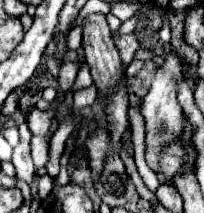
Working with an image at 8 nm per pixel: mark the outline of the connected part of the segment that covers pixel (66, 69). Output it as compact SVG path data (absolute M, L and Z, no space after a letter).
M64 63L60 67L60 77L58 77L58 83L60 83L60 89L62 91L68 91L76 79L76 73L78 69L72 69L72 63Z

